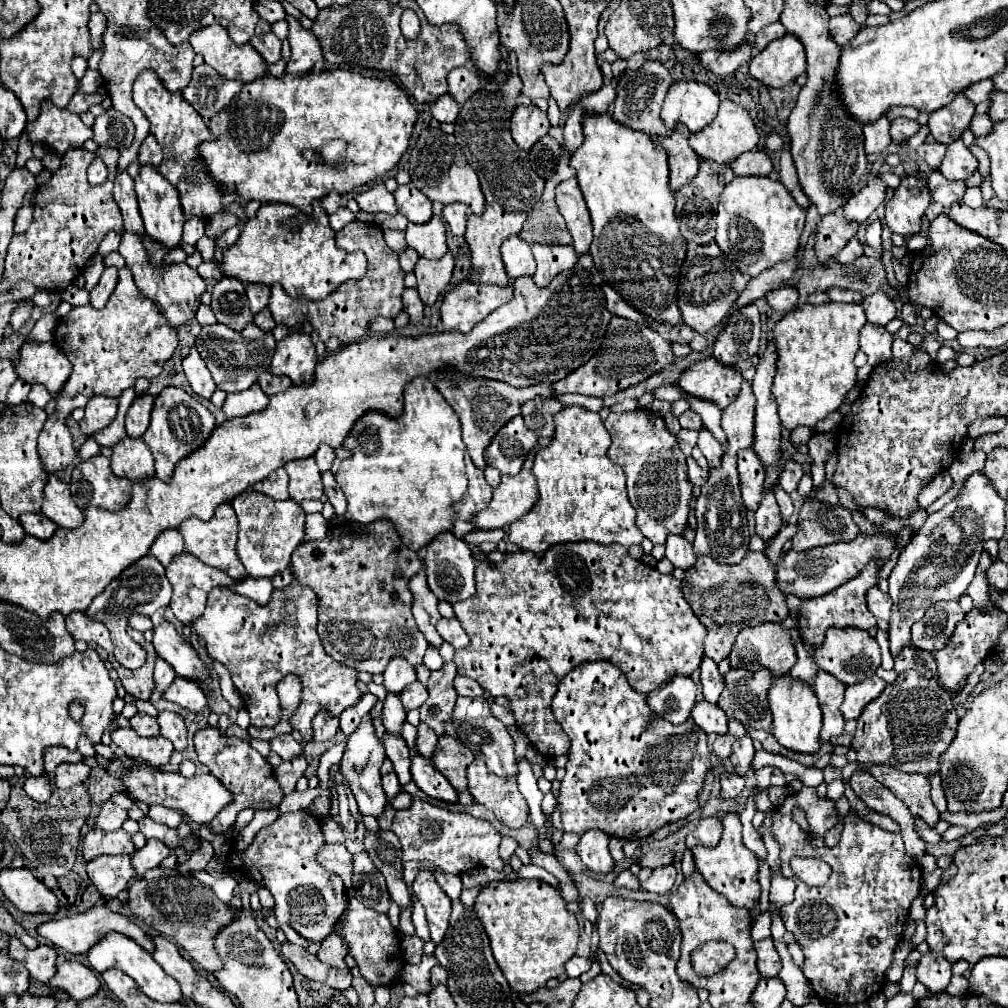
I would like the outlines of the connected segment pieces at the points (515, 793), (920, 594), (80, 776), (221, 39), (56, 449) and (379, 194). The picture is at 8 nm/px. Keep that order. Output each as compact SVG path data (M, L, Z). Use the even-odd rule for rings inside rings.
M473 761L467 767L467 779L469 793L475 801L491 809L507 827L511 827L511 823L517 823L519 827L527 823L529 809L525 797L517 789L517 781L489 773L481 761Z
M977 471L967 479L965 487L959 491L959 495L951 503L947 503L943 509L927 517L923 529L901 551L897 565L889 575L889 595L893 599L893 611L891 611L887 633L889 633L889 649L893 659L899 655L899 651L905 645L911 643L911 625L917 623L933 603L959 599L961 595L967 593L967 587L973 581L979 557L983 553L983 543L987 539L999 541L1003 535L1005 535L1005 501L1001 501L1001 497L993 489L993 485L987 481L987 477Z
M61 763L55 769L55 781L59 789L71 789L89 777L91 767L85 763Z
M209 25L189 37L195 53L203 55L221 77L251 83L267 73L267 63L251 45L235 45L221 25Z
M123 267L119 269L119 283L107 305L103 309L95 309L91 305L73 307L65 317L59 319L53 343L69 357L73 363L73 373L55 399L57 411L47 419L39 435L37 451L49 475L67 469L77 457L77 451L71 443L71 433L65 425L65 417L71 415L73 409L83 409L93 395L119 399L125 389L135 387L139 377L149 381L157 377L173 355L179 339L177 331L169 325L157 305L139 293L131 271Z
M385 185L371 187L369 191L365 191L359 197L355 197L355 201L359 203L361 211L367 211L367 213L387 213L387 215L395 215L397 213L395 199L385 189Z

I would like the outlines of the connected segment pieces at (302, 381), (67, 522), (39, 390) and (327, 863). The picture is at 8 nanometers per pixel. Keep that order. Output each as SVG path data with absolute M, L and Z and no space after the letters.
M295 331L277 343L271 371L275 375L291 377L293 385L311 385L317 361L319 359L311 337Z
M55 477L55 489L45 489L41 513L65 529L79 527L85 521L83 511L73 503L69 485Z
M33 385L31 387L31 393L29 393L29 403L45 409L45 405L51 401L51 395L49 391L43 387L43 385Z
M323 845L317 853L317 861L341 877L351 877L351 853L345 845Z

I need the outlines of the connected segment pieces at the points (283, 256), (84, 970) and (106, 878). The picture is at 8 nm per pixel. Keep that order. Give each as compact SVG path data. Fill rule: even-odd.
M313 201L313 213L309 217L297 213L295 207L291 205L265 203L261 205L261 209L257 211L253 219L245 221L237 243L223 253L223 259L219 261L219 269L223 277L239 279L245 285L263 283L271 287L273 283L279 283L289 297L295 297L295 299L303 297L309 301L319 301L319 299L325 299L329 293L333 293L343 281L361 279L367 271L367 259L365 259L365 253L361 251L347 253L345 249L335 245L335 231L329 227L329 217L325 209L321 207L321 201Z
M63 961L57 965L57 973L49 981L49 985L57 989L65 989L75 1001L83 1001L93 997L99 991L101 983L99 977L83 963Z
M101 855L87 863L87 873L97 891L105 897L117 897L135 877L129 855Z

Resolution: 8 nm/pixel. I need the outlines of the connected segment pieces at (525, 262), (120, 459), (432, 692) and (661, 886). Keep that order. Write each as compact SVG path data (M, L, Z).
M517 235L503 241L501 255L503 255L503 263L509 279L535 273L535 259L533 259L531 247L525 245L525 241L521 241Z
M125 437L119 445L115 445L111 469L117 477L131 481L147 481L155 477L155 461L143 439Z
M447 663L443 669L433 671L429 677L429 699L421 705L421 721L427 723L439 737L445 735L445 723L451 723L457 693L453 689L453 679L457 669Z
M665 865L665 867L657 867L653 869L651 877L643 883L645 891L651 893L669 893L675 885L675 877L677 877L677 869L673 865Z

